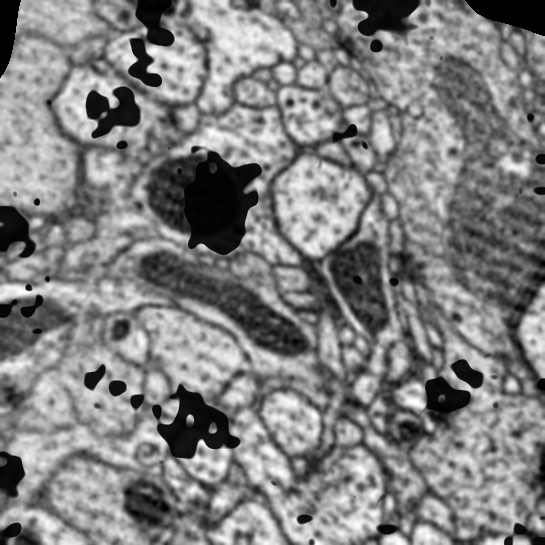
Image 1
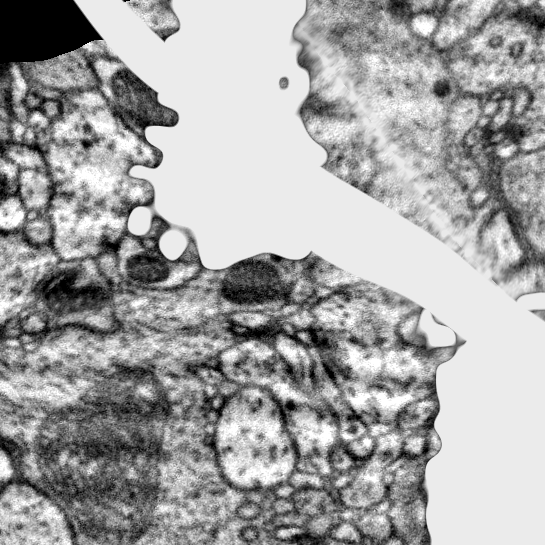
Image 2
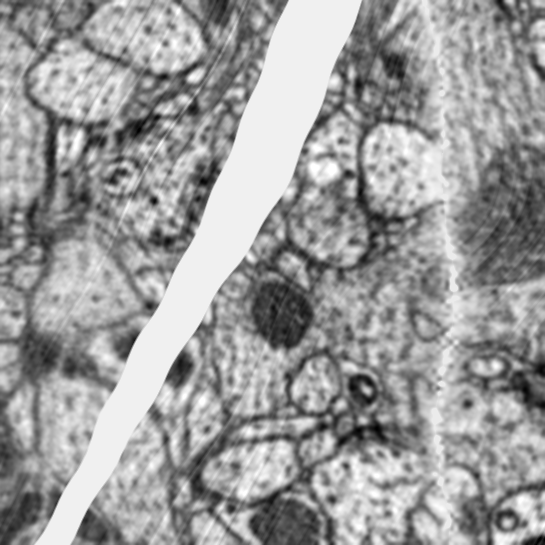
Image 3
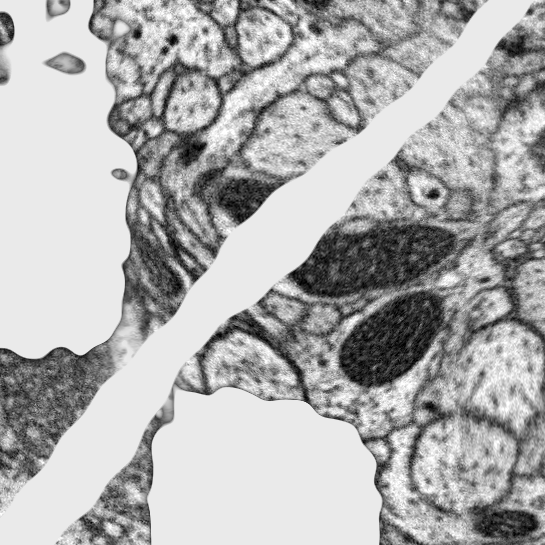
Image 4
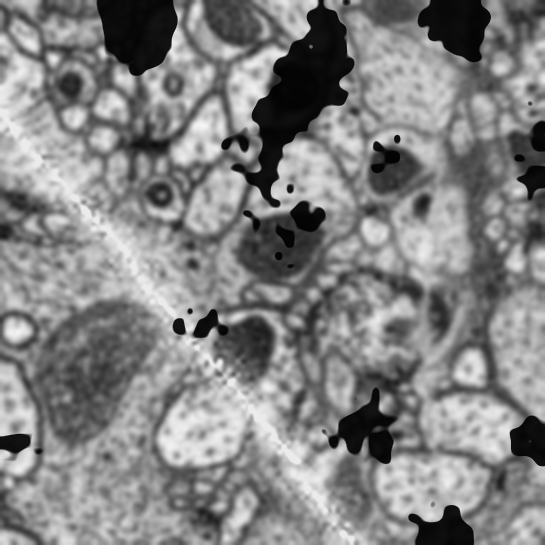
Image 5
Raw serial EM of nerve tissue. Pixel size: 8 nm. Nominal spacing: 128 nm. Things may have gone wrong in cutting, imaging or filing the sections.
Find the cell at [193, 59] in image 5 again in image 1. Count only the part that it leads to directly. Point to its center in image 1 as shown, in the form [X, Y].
[330, 515]

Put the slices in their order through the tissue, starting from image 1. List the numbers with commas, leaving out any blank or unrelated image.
1, 4, 2, 3, 5

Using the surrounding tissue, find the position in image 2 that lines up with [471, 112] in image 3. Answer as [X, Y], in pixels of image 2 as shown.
[174, 531]

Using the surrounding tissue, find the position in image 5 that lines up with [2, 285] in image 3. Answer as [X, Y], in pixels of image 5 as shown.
[507, 189]

